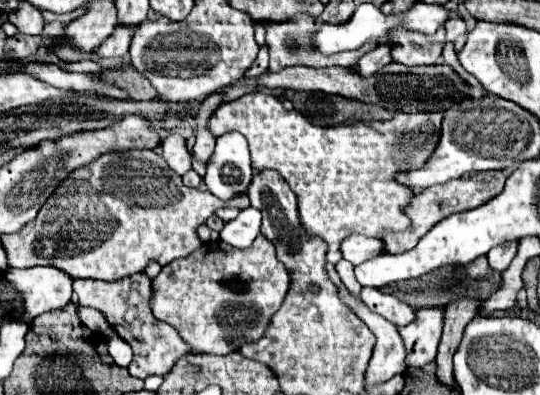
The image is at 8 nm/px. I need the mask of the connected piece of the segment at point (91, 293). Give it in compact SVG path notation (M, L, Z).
M135 273L131 277L119 281L99 281L99 279L75 279L73 291L79 297L81 307L93 307L105 315L109 325L117 331L121 339L125 339L133 349L133 361L129 365L129 373L133 377L145 379L149 375L165 375L179 357L189 353L189 345L179 337L179 333L167 325L159 323L149 307L151 295L151 279L145 273Z

